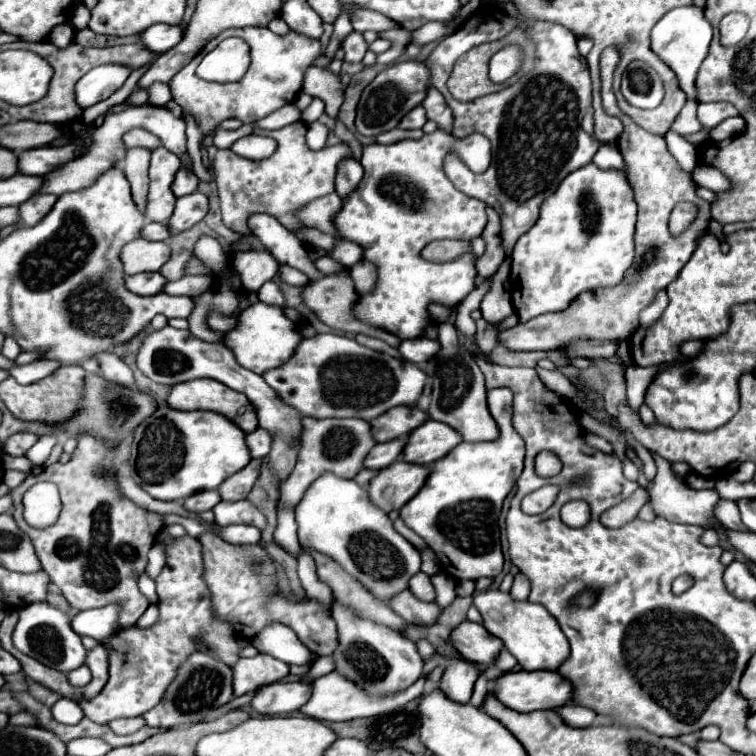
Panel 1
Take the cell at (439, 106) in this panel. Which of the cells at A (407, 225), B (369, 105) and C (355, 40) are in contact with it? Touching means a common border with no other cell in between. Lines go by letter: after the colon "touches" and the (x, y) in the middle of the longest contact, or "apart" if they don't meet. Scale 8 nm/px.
A: touches (444, 129)
B: touches (426, 94)
C: apart

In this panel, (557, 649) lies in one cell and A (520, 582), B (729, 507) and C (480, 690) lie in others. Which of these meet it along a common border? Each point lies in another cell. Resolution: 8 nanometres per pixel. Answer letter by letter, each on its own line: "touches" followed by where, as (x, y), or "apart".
A: touches (515, 598)
B: apart
C: apart

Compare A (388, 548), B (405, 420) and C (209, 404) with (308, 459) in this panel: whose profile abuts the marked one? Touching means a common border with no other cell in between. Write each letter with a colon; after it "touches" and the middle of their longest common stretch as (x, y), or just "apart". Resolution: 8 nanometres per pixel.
A: touches (317, 478)
B: touches (372, 433)
C: apart

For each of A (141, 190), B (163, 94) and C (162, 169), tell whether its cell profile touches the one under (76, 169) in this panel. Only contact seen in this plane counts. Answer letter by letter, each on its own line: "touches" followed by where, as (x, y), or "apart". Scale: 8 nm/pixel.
A: touches (134, 147)
B: touches (156, 105)
C: touches (167, 149)

